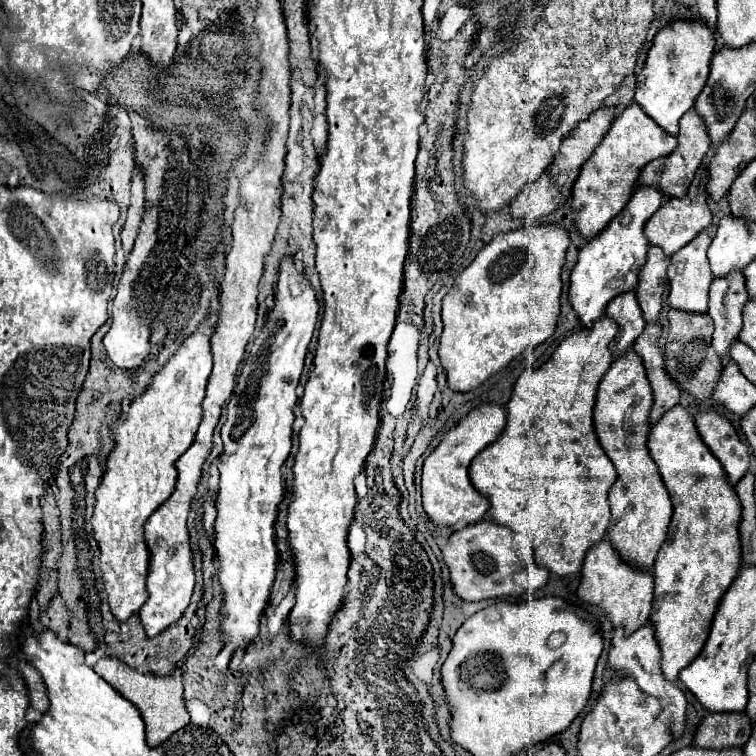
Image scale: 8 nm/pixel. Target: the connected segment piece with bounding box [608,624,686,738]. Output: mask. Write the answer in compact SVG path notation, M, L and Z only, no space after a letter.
M644 624L642 628L638 628L630 636L624 634L624 628L614 628L614 638L612 638L612 644L610 644L610 654L608 654L610 666L616 668L622 676L632 676L644 692L648 692L648 694L666 702L660 718L670 726L670 730L674 732L674 738L680 738L680 734L684 730L686 698L684 698L684 692L678 686L664 680L662 670L660 670L660 656L662 654L660 654L658 642L654 638L654 628L650 624Z

